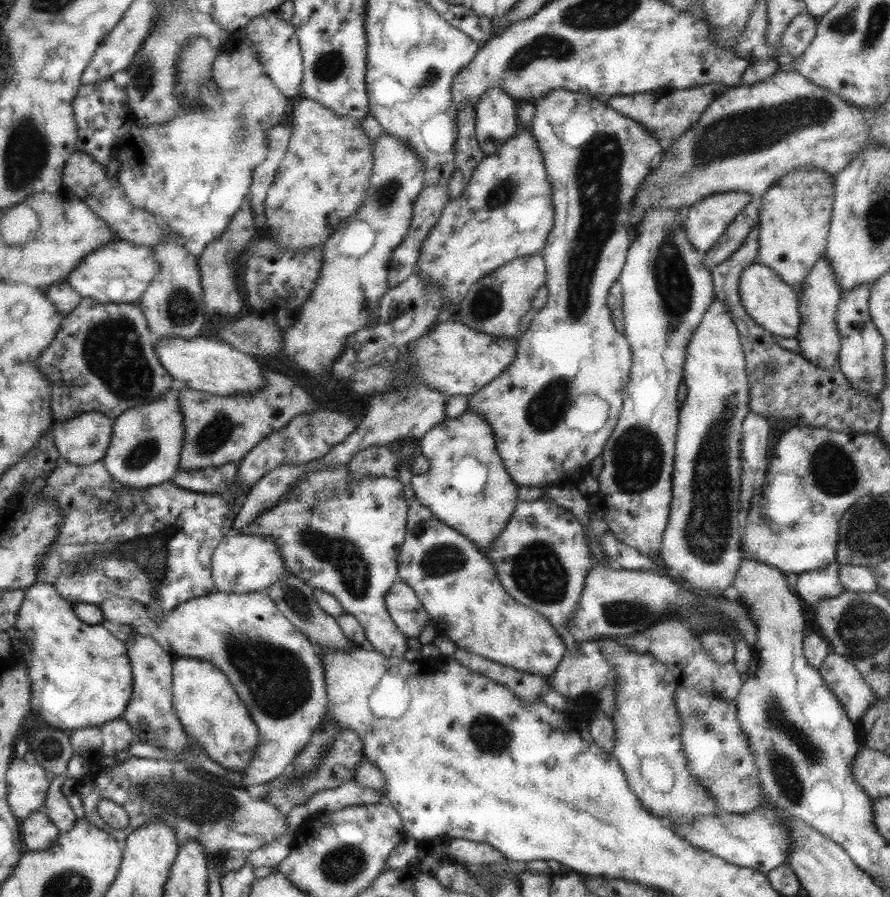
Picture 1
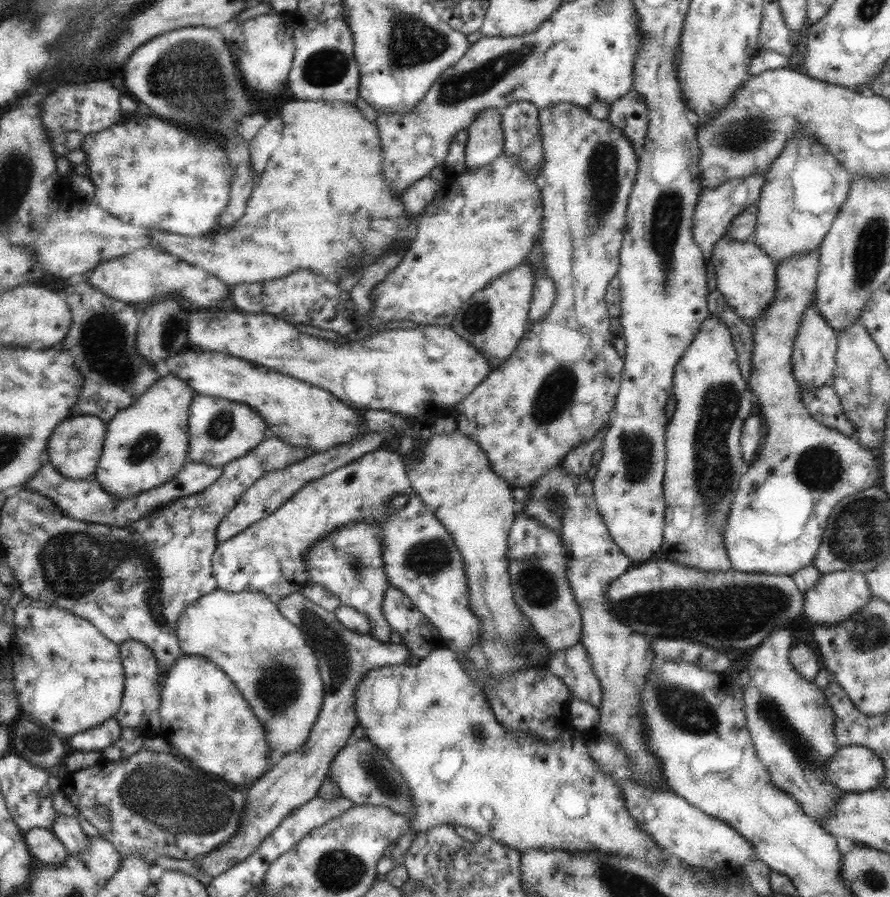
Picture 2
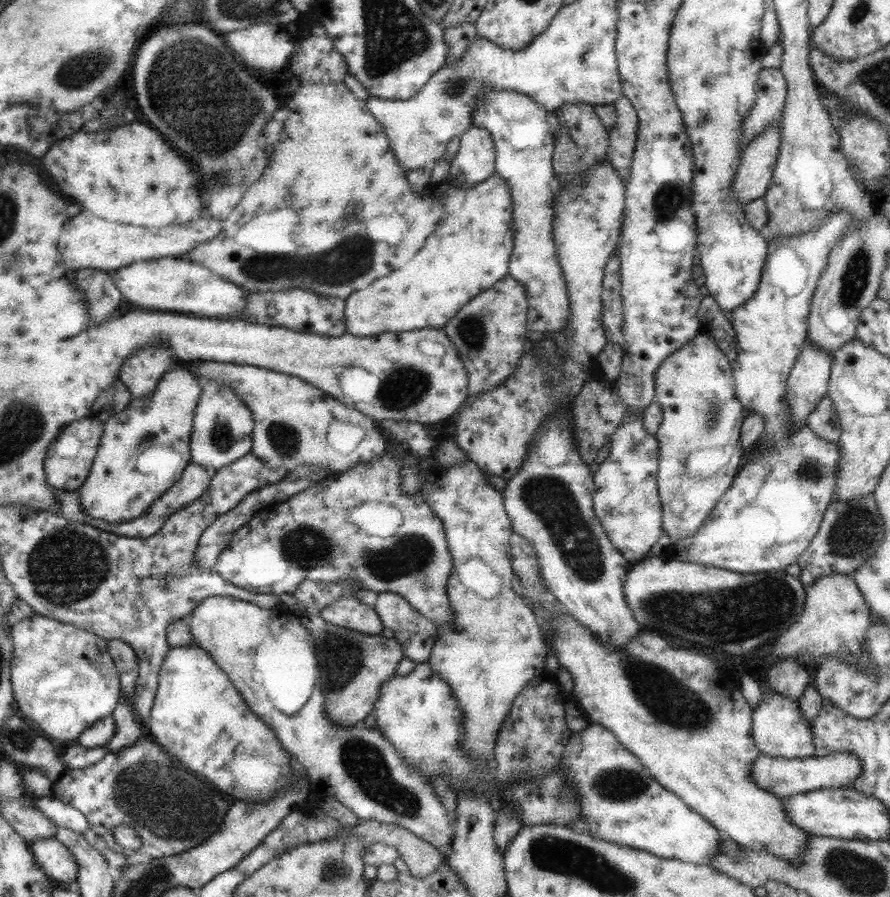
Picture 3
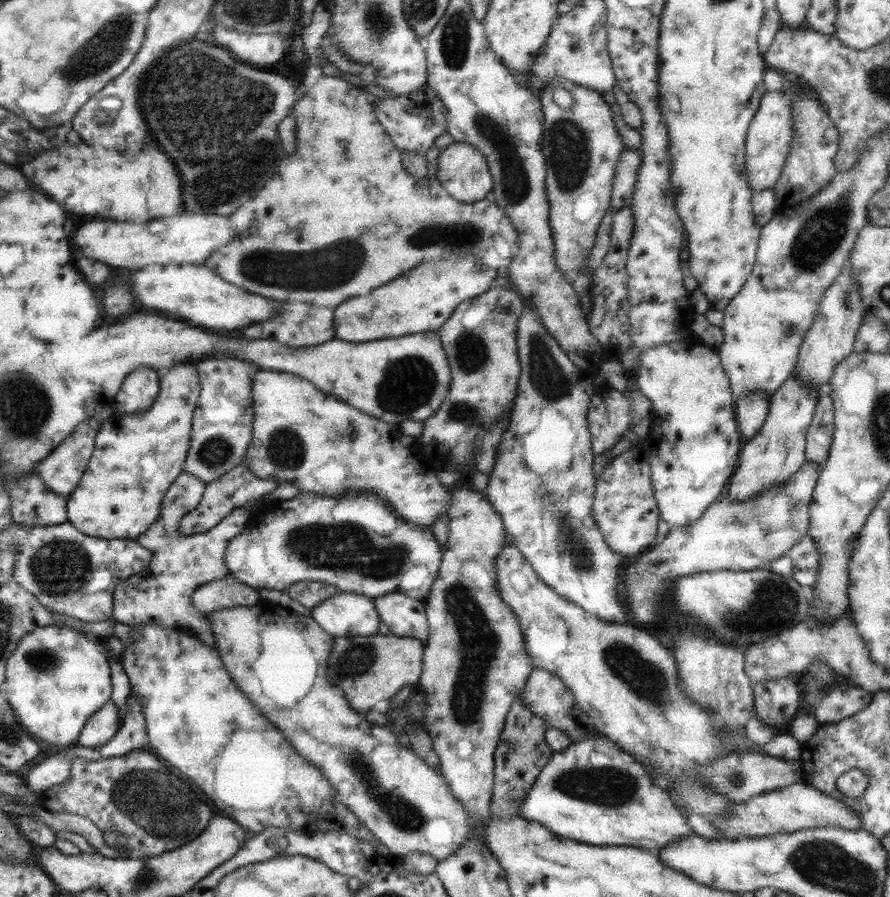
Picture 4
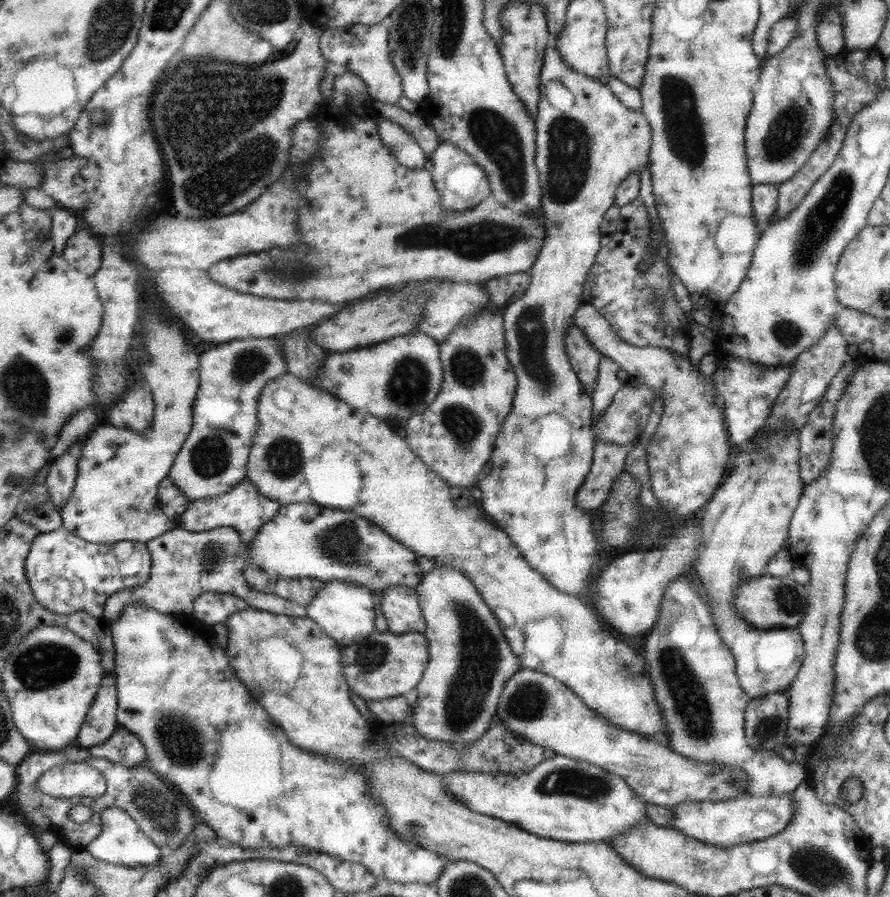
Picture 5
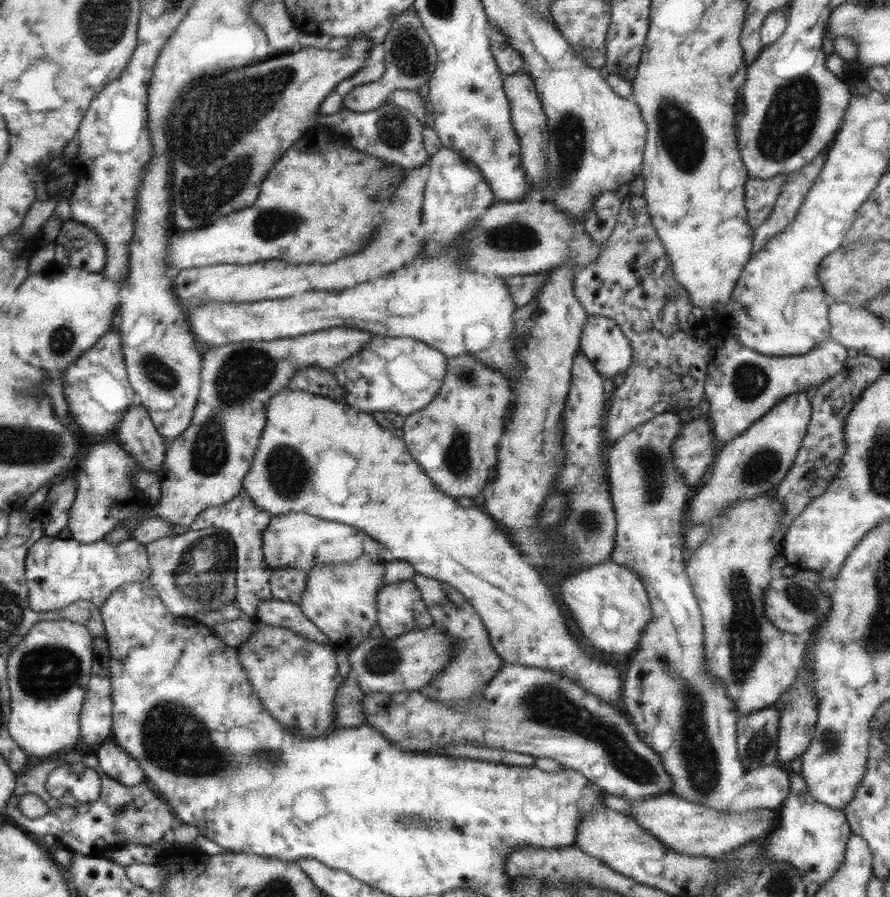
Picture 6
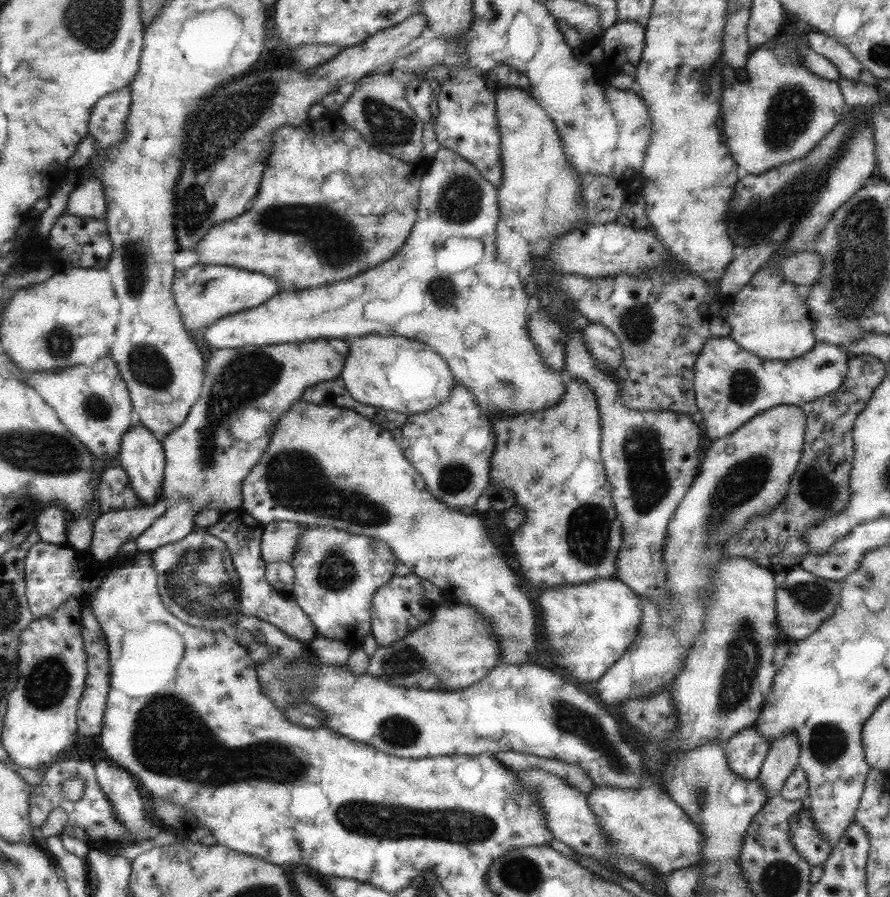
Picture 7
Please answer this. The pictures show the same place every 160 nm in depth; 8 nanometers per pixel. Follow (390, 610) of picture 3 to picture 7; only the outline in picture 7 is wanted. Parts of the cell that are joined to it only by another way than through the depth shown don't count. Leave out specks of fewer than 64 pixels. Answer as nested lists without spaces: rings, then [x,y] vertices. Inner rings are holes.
[[[412,572],[406,576],[395,574],[374,593],[370,608],[371,634],[379,646],[390,646],[397,640],[402,640],[432,618],[437,604],[426,597],[421,582],[422,579]]]

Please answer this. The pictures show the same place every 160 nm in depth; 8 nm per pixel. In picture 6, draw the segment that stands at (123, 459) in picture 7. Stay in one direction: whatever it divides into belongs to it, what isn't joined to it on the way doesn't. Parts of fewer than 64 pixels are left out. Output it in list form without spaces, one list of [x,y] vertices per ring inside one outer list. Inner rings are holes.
[[[132,405],[119,421],[115,438],[142,469],[159,474],[168,443],[156,430],[146,407]]]

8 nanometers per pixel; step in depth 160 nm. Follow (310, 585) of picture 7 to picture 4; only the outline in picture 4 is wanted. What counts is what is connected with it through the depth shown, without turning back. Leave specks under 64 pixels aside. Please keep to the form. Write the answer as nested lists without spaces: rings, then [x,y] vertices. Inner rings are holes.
[[[338,592],[311,608],[311,617],[332,636],[378,634],[380,615],[373,597]]]

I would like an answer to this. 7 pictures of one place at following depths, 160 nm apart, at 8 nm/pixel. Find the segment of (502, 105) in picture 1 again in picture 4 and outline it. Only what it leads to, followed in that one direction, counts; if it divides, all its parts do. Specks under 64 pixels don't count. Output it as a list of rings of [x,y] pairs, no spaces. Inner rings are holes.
[[[453,142],[441,152],[436,176],[446,192],[462,203],[490,197],[493,187],[485,156],[464,142]]]

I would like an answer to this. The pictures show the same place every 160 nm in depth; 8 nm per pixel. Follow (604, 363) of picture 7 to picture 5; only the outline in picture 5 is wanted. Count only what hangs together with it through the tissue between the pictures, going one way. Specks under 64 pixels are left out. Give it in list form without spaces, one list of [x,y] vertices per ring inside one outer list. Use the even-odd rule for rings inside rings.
[[[581,303],[572,319],[588,337],[588,341],[592,342],[596,351],[614,360],[619,364],[620,369],[626,370],[634,382],[645,384],[657,398],[664,400],[664,413],[655,435],[646,446],[651,490],[663,512],[683,515],[687,520],[692,518],[694,513],[710,500],[715,490],[730,473],[732,457],[736,451],[736,447],[729,441],[723,409],[714,401],[714,394],[718,394],[713,378],[704,377],[699,369],[694,369],[688,354],[677,354],[657,347],[639,348],[620,342],[610,323],[591,304]]]

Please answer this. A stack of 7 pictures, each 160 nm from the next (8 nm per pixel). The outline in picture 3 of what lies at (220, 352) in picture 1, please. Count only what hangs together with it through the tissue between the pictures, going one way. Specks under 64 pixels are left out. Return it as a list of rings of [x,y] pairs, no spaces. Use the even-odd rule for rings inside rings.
[[[191,361],[178,365],[188,369],[198,380],[212,379],[225,384],[247,405],[255,422],[251,453],[274,470],[284,468],[285,472],[288,472],[310,465],[329,468],[330,474],[340,473],[360,463],[372,462],[388,452],[386,440],[389,436],[379,421],[328,394],[323,394],[318,387],[300,377],[274,372],[271,368],[228,362]],[[334,420],[350,422],[366,430],[362,442],[356,446],[352,456],[338,454],[328,446],[331,434],[328,426]]]

